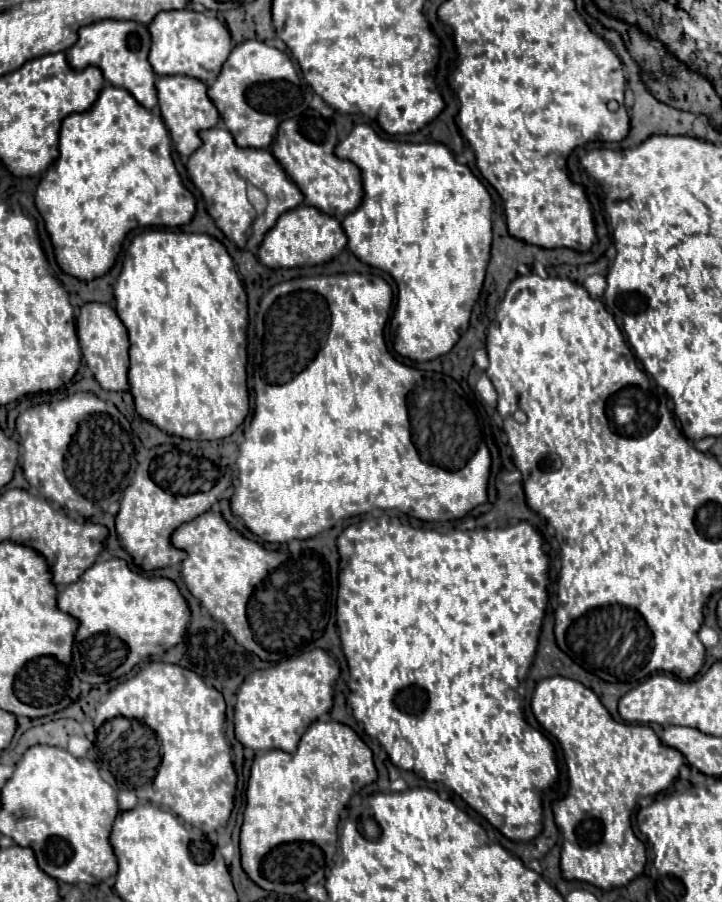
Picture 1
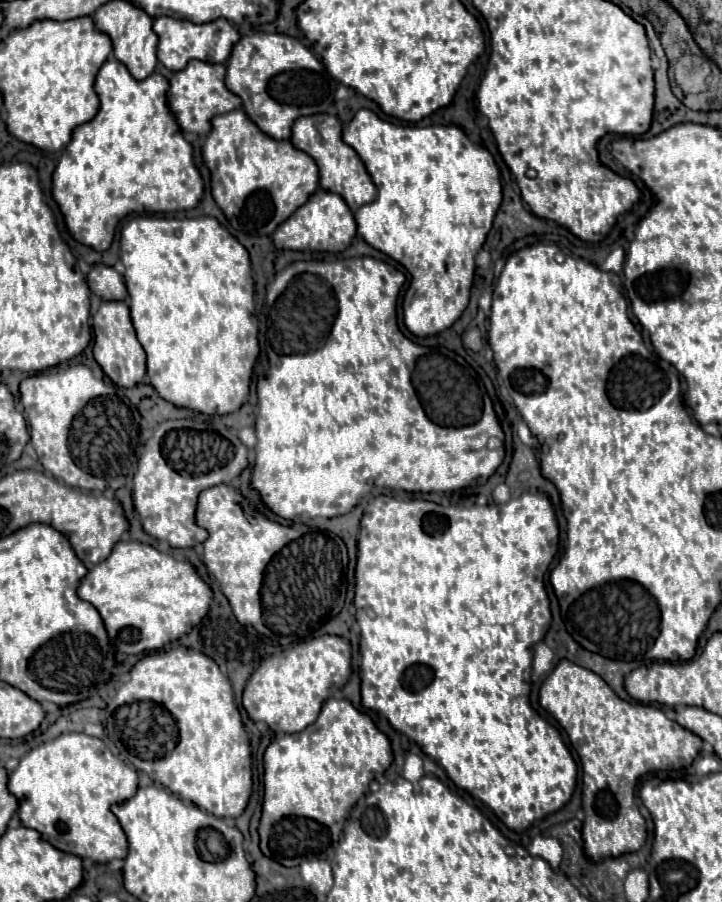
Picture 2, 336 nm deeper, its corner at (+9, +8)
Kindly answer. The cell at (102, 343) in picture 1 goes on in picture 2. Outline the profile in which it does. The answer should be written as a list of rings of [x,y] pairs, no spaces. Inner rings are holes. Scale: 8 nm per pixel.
[[[102,301],[94,315],[94,357],[104,373],[120,387],[134,387],[146,379],[146,353],[136,339],[130,307],[124,301]]]

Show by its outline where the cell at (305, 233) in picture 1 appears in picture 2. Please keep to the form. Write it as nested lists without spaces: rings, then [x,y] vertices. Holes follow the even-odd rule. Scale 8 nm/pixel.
[[[318,189],[306,205],[296,209],[292,217],[288,217],[272,235],[274,245],[278,249],[296,249],[296,251],[344,251],[356,235],[356,221],[346,205],[346,201],[336,193],[326,193]]]

